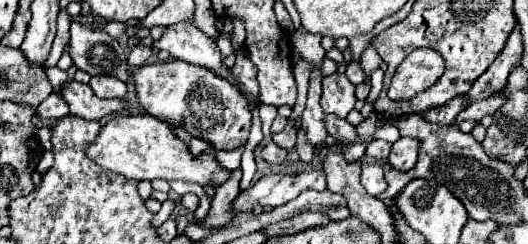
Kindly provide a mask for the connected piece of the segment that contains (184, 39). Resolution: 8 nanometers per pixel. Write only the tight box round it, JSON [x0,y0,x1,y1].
[153,23,239,87]

